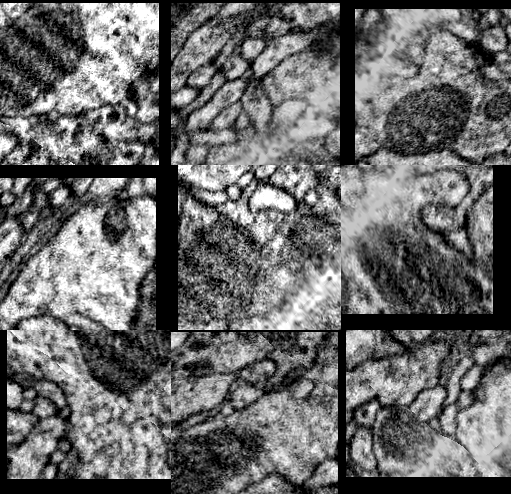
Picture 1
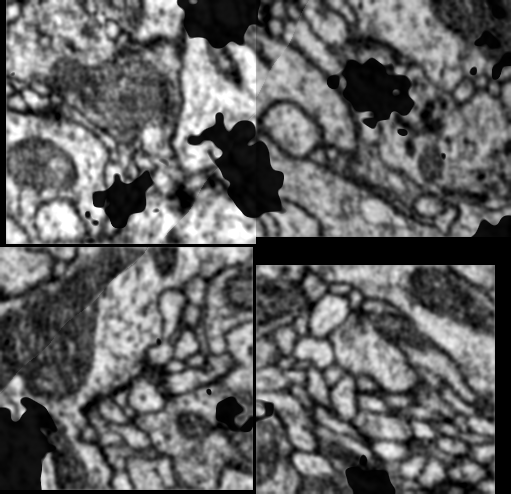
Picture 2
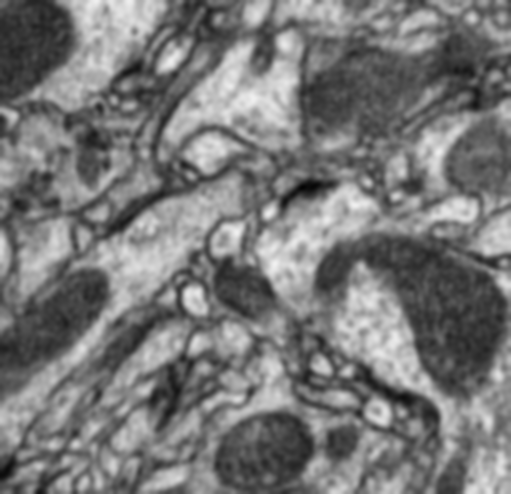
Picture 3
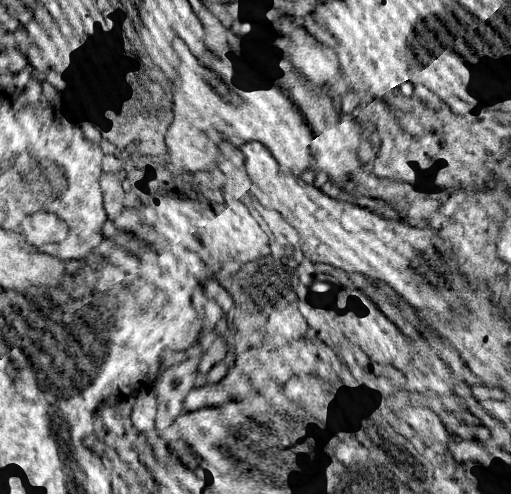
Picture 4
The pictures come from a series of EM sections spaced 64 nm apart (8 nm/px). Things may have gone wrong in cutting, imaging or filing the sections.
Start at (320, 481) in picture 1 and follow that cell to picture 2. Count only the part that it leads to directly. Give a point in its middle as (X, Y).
(356, 300)

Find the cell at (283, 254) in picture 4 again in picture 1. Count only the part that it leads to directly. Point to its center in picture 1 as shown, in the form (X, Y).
(426, 405)

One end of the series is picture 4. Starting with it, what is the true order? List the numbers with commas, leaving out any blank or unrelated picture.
4, 2, 3, 1

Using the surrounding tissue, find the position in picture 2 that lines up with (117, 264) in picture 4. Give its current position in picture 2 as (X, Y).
(101, 271)

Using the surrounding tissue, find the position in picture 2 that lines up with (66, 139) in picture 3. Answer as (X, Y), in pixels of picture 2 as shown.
(453, 126)

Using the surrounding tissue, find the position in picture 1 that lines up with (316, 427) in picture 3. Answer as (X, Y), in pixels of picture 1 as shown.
(475, 98)

